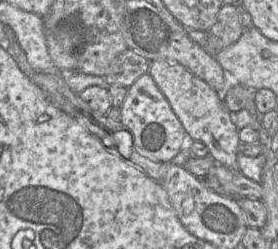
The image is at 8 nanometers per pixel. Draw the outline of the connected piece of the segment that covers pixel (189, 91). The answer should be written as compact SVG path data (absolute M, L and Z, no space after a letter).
M153 60L149 74L169 101L190 138L204 143L217 164L239 170L237 162L240 146L239 130L234 123L234 115L227 109L218 92L177 62Z

